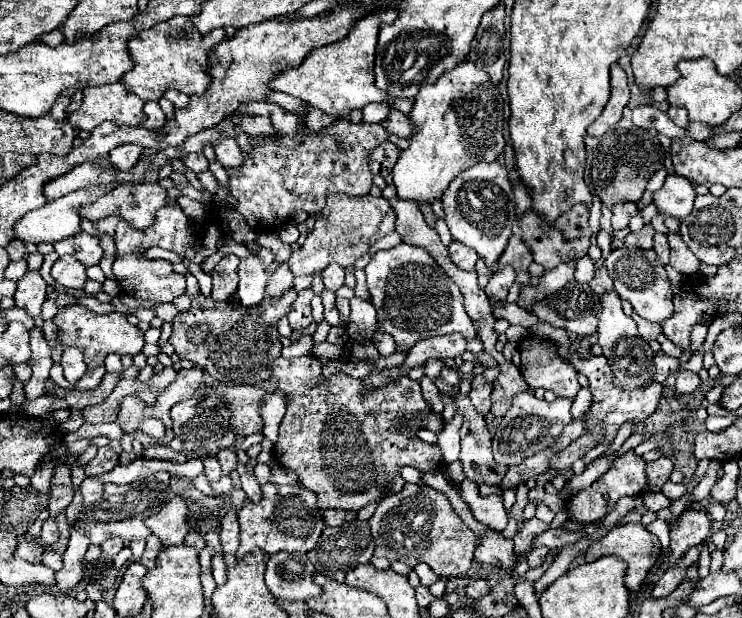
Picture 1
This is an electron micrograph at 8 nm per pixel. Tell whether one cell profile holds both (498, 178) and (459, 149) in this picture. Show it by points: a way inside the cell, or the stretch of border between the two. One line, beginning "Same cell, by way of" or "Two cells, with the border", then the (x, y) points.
Two cells, with the border (440, 201), (444, 190), (448, 188), (452, 180), (455, 180), (460, 172), (471, 168), (474, 164), (478, 164), (481, 161), (495, 162), (500, 160)

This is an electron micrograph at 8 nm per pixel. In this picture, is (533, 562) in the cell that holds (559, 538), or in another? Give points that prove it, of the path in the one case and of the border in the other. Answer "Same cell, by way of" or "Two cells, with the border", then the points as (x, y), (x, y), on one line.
Two cells, with the border (525, 555), (528, 555), (532, 550), (534, 550), (534, 548), (539, 548), (540, 546), (546, 546), (547, 548), (550, 548), (552, 552)

